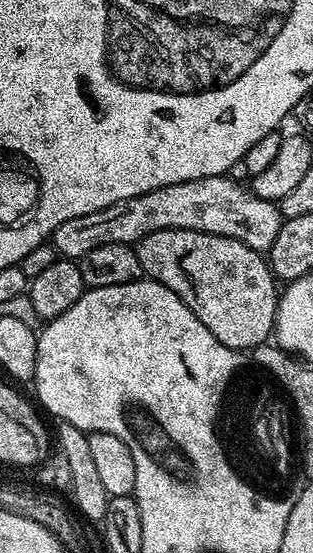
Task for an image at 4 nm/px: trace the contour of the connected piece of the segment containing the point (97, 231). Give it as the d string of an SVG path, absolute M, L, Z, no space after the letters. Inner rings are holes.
M229 175L209 176L203 180L189 180L179 184L169 184L156 190L148 190L148 194L140 194L136 198L128 198L125 202L116 202L96 214L84 214L80 218L68 218L68 222L60 222L52 237L54 251L59 257L79 261L88 250L105 244L137 245L148 234L165 228L180 230L196 230L217 236L236 238L248 247L260 253L265 253L276 242L276 234L282 229L283 215L278 211L278 205L273 200L265 200L257 196L249 187L246 188L236 181L230 180Z

